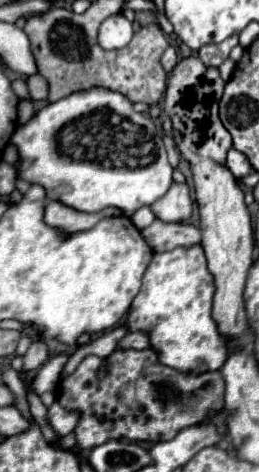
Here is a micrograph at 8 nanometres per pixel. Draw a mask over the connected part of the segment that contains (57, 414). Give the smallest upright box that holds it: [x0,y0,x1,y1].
[48,401,78,435]

